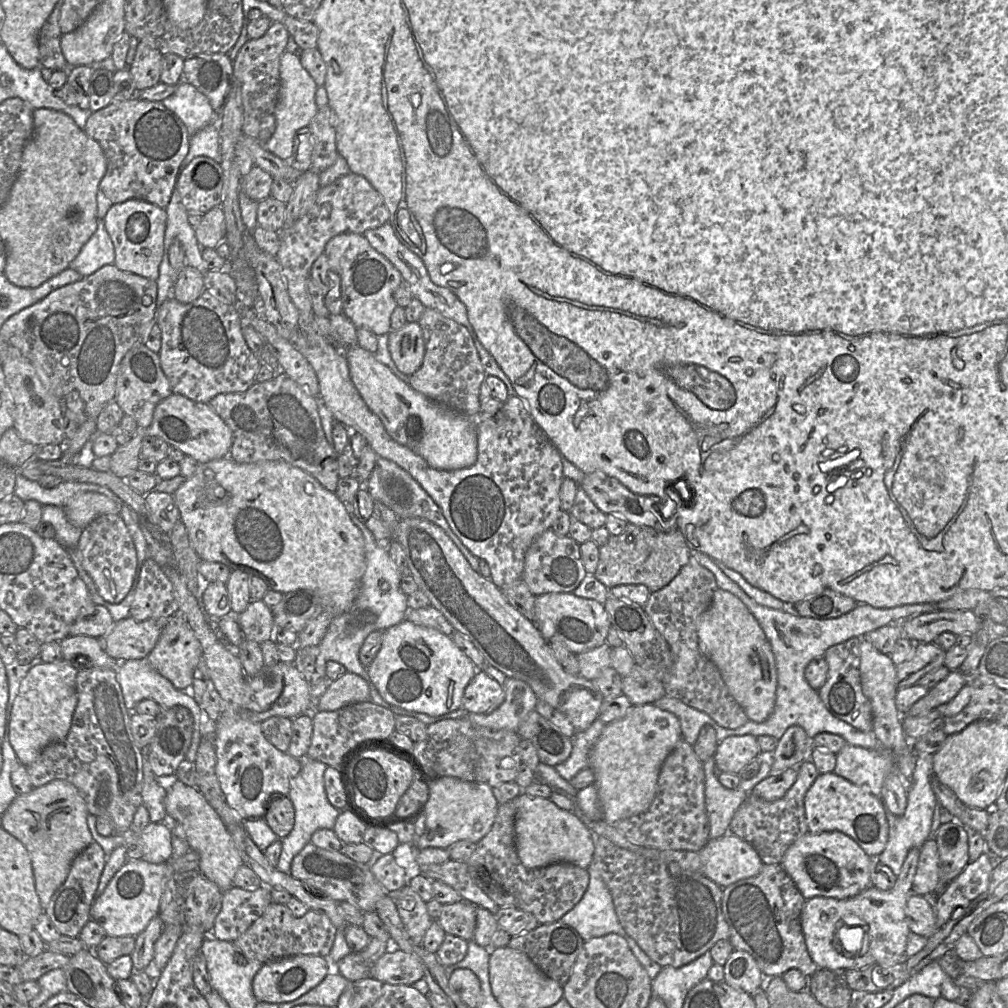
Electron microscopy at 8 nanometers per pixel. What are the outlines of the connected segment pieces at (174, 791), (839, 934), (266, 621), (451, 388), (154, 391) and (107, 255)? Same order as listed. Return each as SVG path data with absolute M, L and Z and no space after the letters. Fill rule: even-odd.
M177 780L167 789L165 809L167 815L183 827L190 850L199 854L198 872L214 882L222 893L234 886L234 876L243 862L226 825L204 796Z
M841 920L835 928L832 941L837 952L845 958L862 958L869 949L868 927L848 925Z
M251 601L248 607L237 615L237 622L245 639L259 644L272 640L272 610L262 601Z
M425 309L418 324L424 338L425 354L420 368L410 376L409 386L446 408L477 417L480 386L487 374L468 330L434 309Z
M144 344L133 346L121 360L117 375L114 400L122 411L132 417L139 428L147 428L152 423L157 404L172 393L170 383L161 368L159 355Z
M98 219L95 233L70 263L69 268L74 269L84 278L105 265L113 264L114 260L115 251L112 240L105 228L104 222Z

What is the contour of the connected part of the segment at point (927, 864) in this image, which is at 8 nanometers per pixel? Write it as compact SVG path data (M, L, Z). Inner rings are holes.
M929 837L919 849L912 892L924 897L937 897L939 855L935 837Z

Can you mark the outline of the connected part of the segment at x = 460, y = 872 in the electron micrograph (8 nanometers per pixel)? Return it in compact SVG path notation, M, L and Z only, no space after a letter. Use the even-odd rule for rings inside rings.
M449 859L440 864L428 864L419 866L420 874L430 880L440 880L454 890L463 899L481 906L495 914L500 908L472 879L467 862Z

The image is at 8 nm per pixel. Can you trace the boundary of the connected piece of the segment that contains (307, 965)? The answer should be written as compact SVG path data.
M297 955L264 963L252 981L252 990L258 1002L280 1004L296 1000L316 987L328 974L324 957Z

